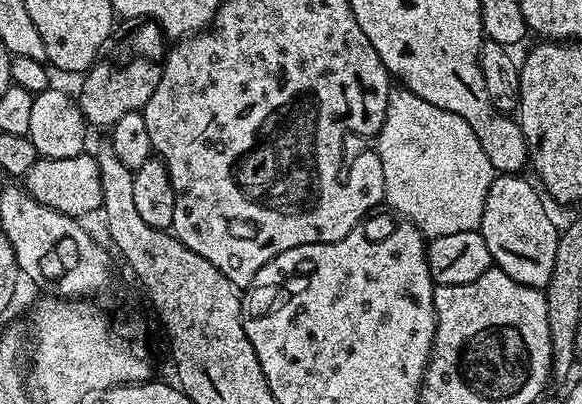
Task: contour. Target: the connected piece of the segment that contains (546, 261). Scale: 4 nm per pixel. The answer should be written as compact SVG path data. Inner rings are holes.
M523 174L496 175L489 186L477 231L485 238L485 246L489 246L494 267L509 274L513 282L543 290L549 282L549 274L553 274L553 257L557 254L560 229L551 221L540 189L525 177Z

